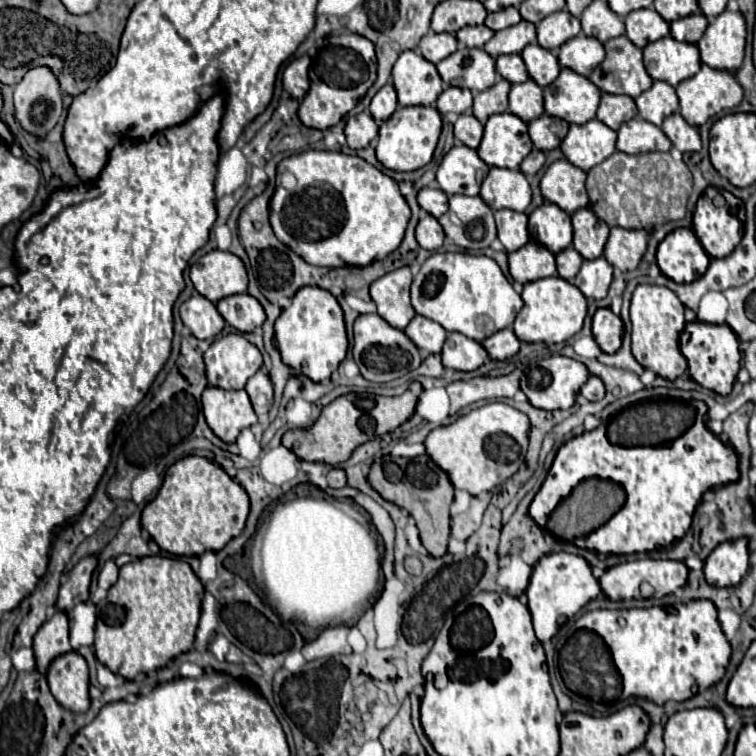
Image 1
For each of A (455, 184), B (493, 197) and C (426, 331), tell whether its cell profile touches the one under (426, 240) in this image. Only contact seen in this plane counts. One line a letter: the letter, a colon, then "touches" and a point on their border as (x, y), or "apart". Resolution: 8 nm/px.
A: apart
B: apart
C: apart

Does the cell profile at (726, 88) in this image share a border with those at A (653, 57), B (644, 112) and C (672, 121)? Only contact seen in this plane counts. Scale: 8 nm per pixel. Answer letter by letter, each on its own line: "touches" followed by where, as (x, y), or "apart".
A: touches (689, 77)
B: touches (677, 98)
C: touches (687, 121)

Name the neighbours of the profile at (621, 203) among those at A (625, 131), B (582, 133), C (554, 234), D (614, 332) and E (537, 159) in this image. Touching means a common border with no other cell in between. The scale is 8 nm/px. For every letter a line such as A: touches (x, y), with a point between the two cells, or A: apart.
A: touches (642, 152)
B: touches (602, 161)
C: apart
D: apart
E: apart

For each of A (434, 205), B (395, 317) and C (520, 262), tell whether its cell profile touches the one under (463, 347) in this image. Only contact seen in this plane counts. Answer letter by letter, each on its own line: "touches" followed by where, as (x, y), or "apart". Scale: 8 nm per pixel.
A: apart
B: apart
C: apart

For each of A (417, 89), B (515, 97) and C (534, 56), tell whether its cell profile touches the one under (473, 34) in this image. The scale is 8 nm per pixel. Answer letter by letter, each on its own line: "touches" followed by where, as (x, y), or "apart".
A: apart
B: apart
C: apart

